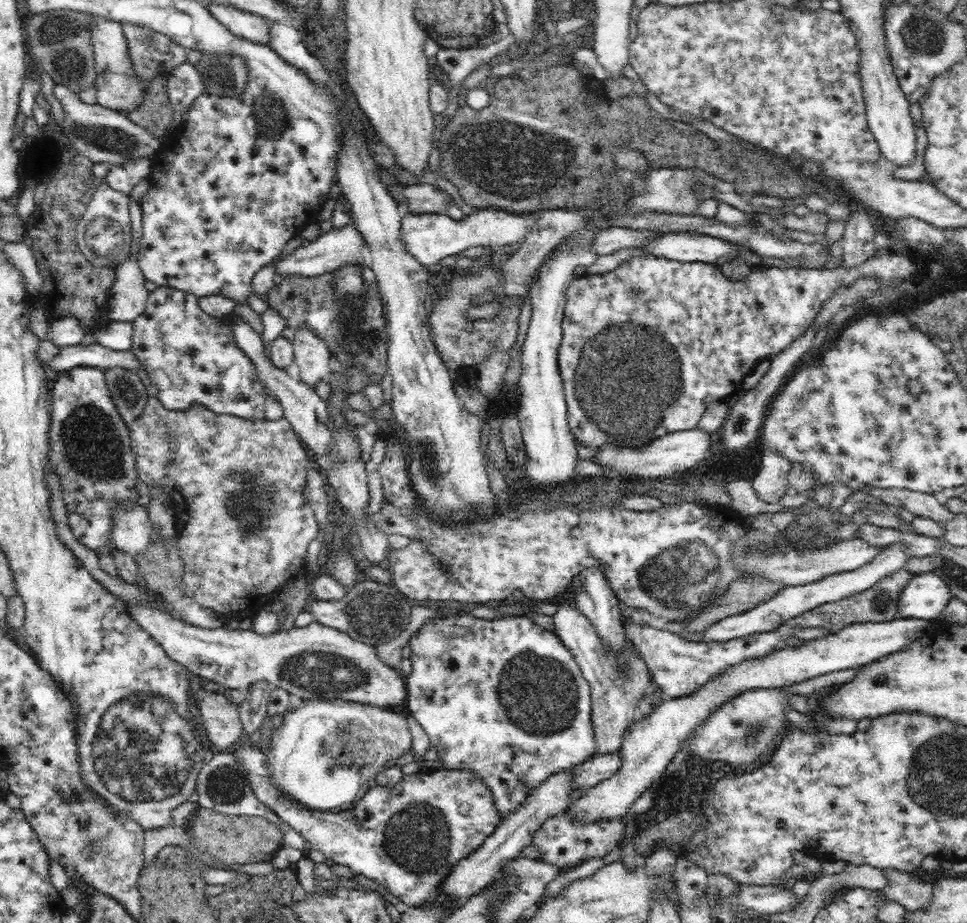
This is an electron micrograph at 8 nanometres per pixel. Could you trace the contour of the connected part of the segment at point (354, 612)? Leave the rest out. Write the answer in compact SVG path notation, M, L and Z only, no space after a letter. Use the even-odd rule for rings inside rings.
M366 580L356 584L350 592L339 599L317 599L309 595L305 599L303 612L308 612L319 624L349 632L352 638L378 646L399 636L400 632L406 629L412 608L408 599L394 584Z

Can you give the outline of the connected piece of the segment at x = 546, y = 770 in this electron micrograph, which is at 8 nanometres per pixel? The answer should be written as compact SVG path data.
M432 614L416 635L409 641L412 654L409 657L412 662L412 674L407 677L408 696L407 704L416 720L424 728L429 736L431 747L438 751L443 766L452 769L472 769L477 775L486 779L488 786L495 794L496 803L500 805L504 816L509 810L514 810L526 798L526 795L541 782L554 774L559 774L566 768L575 764L591 760L597 754L598 744L592 722L591 687L584 677L582 667L576 661L576 656L570 648L554 632L544 630L532 615L520 617L507 617L488 620L472 614L466 616L441 616Z

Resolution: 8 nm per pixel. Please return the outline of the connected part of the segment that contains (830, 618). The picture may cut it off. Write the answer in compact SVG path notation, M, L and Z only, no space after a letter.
M904 566L898 567L894 572L882 576L876 584L861 590L849 597L835 601L825 602L812 610L808 610L793 618L797 628L812 628L812 630L824 630L834 633L848 625L863 624L866 622L890 622L896 620L896 601L900 591L908 584L912 574Z

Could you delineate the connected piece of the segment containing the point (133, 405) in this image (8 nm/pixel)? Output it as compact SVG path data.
M124 368L106 369L105 373L118 415L130 428L144 414L151 396L138 374Z

